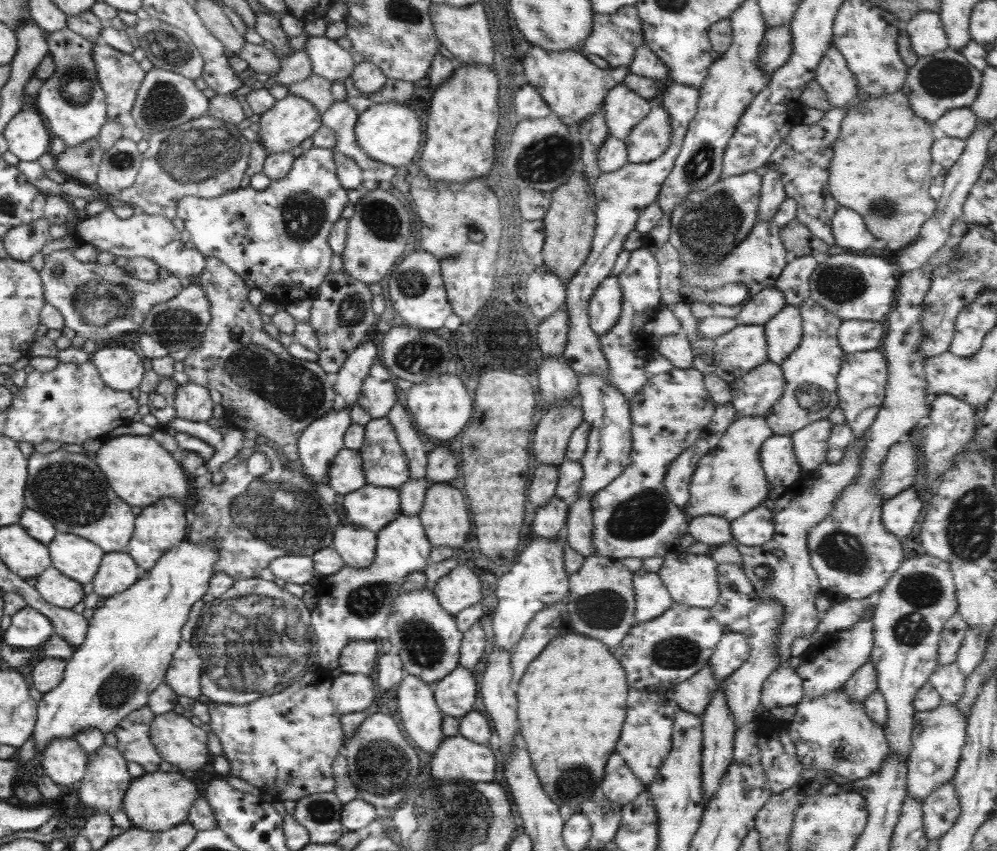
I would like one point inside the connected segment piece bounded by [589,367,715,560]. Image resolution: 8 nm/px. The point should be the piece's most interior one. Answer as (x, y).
(633, 516)

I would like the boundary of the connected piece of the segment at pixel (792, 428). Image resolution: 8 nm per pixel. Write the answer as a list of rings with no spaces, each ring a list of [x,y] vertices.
[[[809,297],[798,309],[802,328],[800,344],[779,365],[785,381],[784,391],[764,416],[773,435],[789,435],[814,420],[826,417],[838,401],[835,377],[844,352],[837,342],[836,330],[841,320]]]

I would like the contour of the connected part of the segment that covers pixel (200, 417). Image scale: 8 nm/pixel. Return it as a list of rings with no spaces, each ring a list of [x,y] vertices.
[[[189,382],[176,386],[173,399],[175,417],[191,422],[206,422],[211,417],[212,407],[205,387]]]

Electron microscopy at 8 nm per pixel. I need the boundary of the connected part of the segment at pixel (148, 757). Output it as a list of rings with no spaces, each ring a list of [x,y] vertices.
[[[145,705],[125,715],[112,730],[117,739],[117,746],[114,748],[125,762],[133,761],[140,764],[145,773],[157,771],[158,764],[162,761],[149,741],[148,728],[154,716],[155,714]]]

